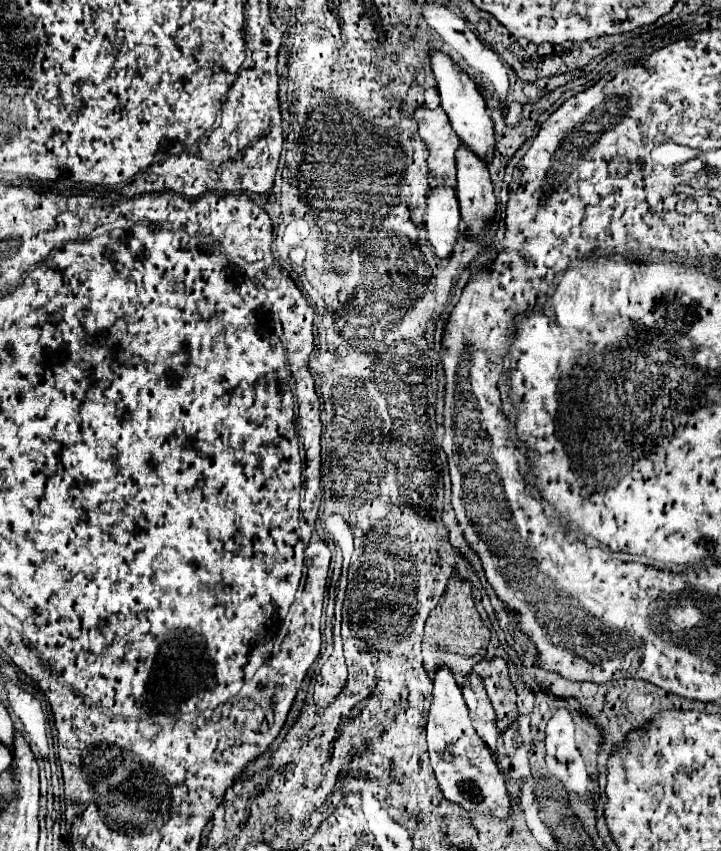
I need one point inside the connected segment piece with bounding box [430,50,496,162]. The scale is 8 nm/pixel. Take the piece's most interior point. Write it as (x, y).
(465, 107)

